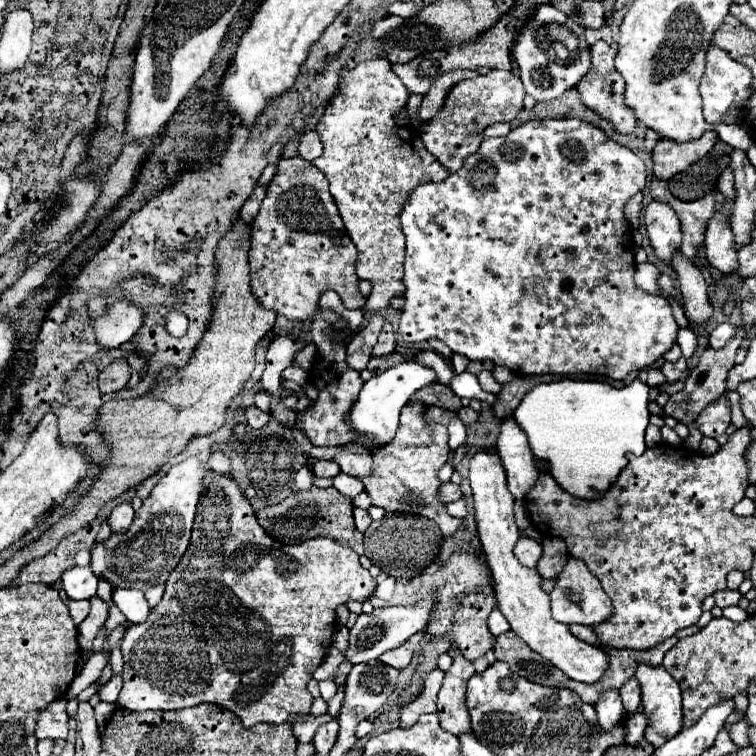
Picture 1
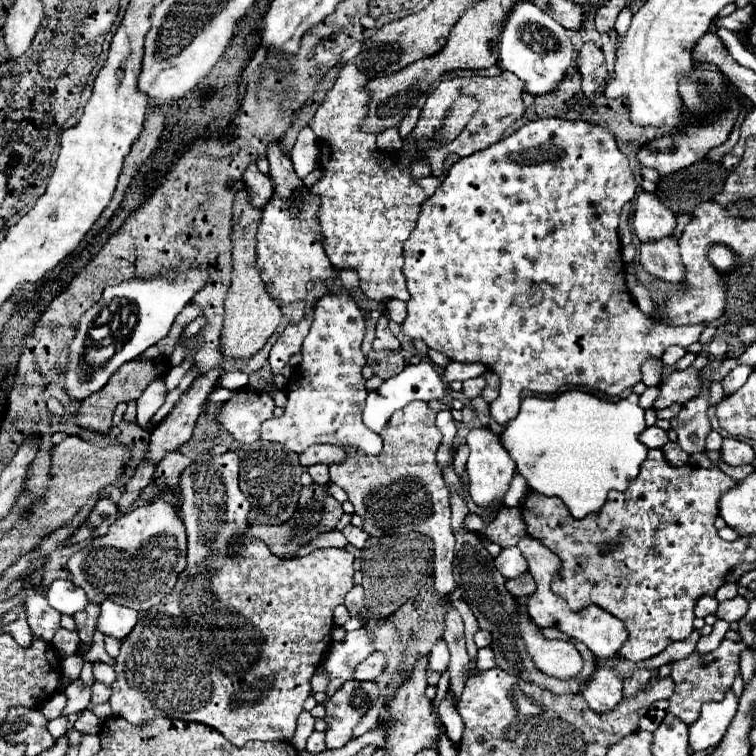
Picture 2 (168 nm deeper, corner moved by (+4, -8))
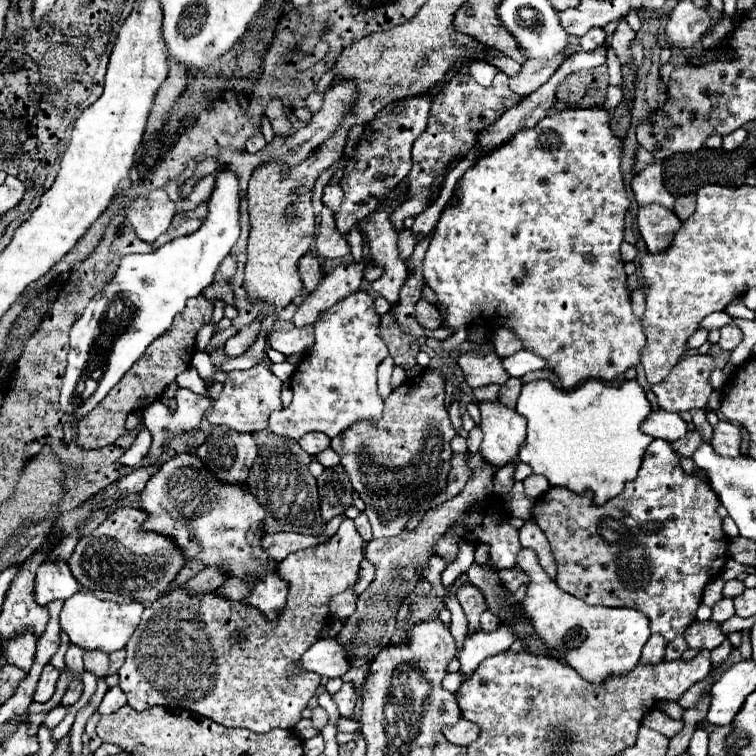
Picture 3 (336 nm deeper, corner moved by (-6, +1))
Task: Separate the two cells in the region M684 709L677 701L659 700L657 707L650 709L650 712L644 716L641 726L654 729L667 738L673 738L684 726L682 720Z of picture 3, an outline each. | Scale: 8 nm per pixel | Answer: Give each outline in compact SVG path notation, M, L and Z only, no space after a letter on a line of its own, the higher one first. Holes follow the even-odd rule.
M659 700L657 702L657 708L668 714L668 717L673 720L682 720L683 712L685 708L681 708L677 701L673 700Z
M657 707L650 709L650 712L644 716L641 726L654 729L667 738L673 738L676 734L680 733L684 726L683 720L673 720L668 717L664 711Z

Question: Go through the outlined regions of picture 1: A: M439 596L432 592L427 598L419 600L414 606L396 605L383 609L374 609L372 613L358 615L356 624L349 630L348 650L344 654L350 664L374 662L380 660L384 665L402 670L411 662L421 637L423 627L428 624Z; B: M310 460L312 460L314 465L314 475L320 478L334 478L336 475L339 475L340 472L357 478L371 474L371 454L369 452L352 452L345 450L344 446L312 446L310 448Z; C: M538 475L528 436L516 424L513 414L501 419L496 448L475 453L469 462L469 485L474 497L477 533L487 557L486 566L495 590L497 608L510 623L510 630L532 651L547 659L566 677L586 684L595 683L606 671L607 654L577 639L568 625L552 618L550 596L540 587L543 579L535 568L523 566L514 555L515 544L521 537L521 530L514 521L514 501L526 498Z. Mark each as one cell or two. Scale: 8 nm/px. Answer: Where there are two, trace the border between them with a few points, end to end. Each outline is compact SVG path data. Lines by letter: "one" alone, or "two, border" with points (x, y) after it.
A: two, border (422, 631), (415, 632), (399, 646), (386, 650), (379, 659)
B: two, border (312, 460), (331, 459), (339, 466), (341, 471)
C: two, border (496, 448), (505, 470), (507, 488), (514, 499)

